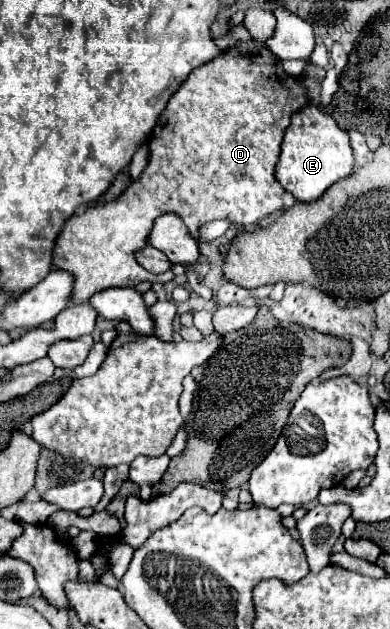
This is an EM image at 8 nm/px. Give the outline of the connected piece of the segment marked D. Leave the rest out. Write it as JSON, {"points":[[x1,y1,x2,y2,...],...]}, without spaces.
{"points":[[222,53,220,57,216,57,214,61,194,69,190,73,190,77,180,85,180,89,172,95,172,99,168,101,168,107,162,111,156,127,152,129,152,139,150,139,150,163,146,165,146,169,142,171,142,175,138,179,134,179,128,184,128,189,114,201,114,203,108,203,108,205,98,205,98,207,90,207,86,209,82,215,74,215,70,217,60,235,56,237,56,245,54,245,54,255,52,255,52,269,66,269,72,277,74,277,74,289,72,289,72,297,70,297,70,305,80,305,80,303,86,303,90,301,90,297,94,293,100,293,102,289,110,289,110,287,136,287,140,281,166,281,166,275,152,275,148,273,146,269,142,269,136,259,134,259,134,251,142,249,147,244,148,235,150,235,150,229,152,229,152,223,158,215,164,215,164,213,176,213,184,219,184,223,188,225,192,237,198,237,198,227,206,221,214,221,214,219,230,219,234,225,242,225,242,227,252,227,256,225,260,219,264,217,270,217,274,213,278,213,282,209,282,193,284,189,280,187,280,183,274,179,274,165,278,161,278,155,280,155,280,143,282,143,282,137,284,137,284,131,286,127,290,125,290,117,292,113,296,113,298,109,302,109,304,105,308,103,306,99,306,91,304,91,304,85,302,85,302,75,298,77,290,77,287,73,284,73,282,69,282,60,277,57,277,62,274,63,272,59,268,57,244,57,242,53,236,53,236,55,228,55]]}

